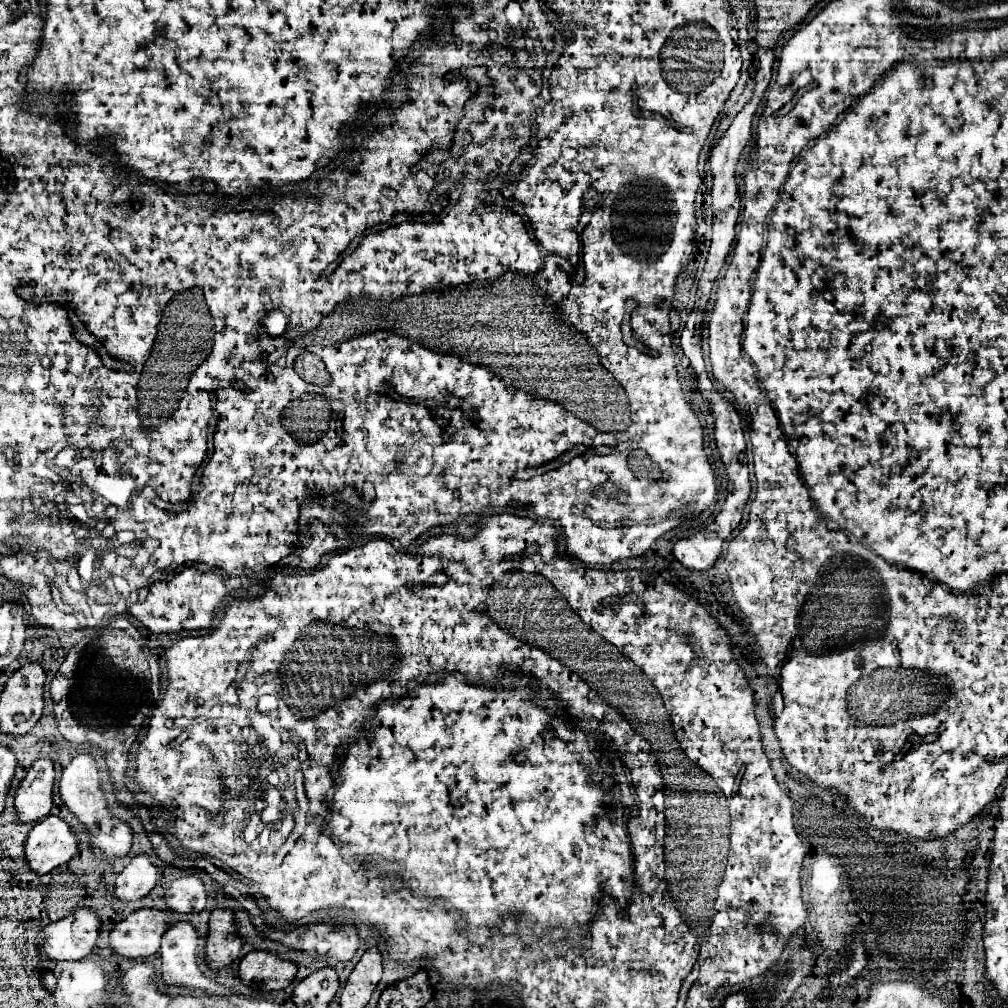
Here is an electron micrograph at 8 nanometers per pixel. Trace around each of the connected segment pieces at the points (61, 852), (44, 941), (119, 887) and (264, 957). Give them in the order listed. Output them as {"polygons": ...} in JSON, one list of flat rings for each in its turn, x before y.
{"polygons":[[[53,814,37,822,25,842,25,856,29,868,39,874,63,866,77,852,79,852,77,832,63,818]],[[89,906,77,908,39,932,37,942,45,960,81,960,95,946,101,934,101,918]],[[137,854,119,872,115,882,115,894,127,902,139,900,151,892,151,888,157,884,157,878,159,878,159,870,151,862,151,856]],[[253,950,241,960,239,976,263,990,285,990,297,976,297,964,267,950]]]}

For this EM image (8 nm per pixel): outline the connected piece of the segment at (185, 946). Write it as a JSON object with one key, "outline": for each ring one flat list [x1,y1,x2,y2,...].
{"outline":[[177,922,173,924,161,942,161,960,163,960,163,982,189,986,195,990,211,992,211,978,201,972,199,952,201,936,191,922]]}

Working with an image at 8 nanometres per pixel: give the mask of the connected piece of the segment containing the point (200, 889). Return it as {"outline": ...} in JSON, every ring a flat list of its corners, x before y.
{"outline":[[187,872,181,878,173,880,173,884,165,892,167,908,177,912,201,912,207,904,207,892,201,876,197,872]]}

